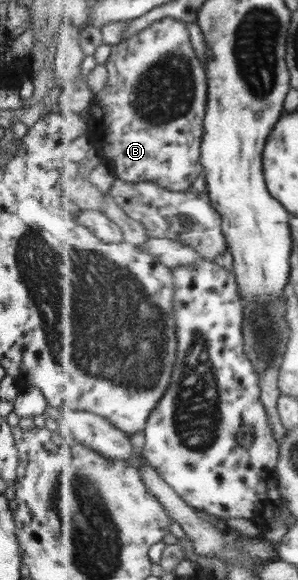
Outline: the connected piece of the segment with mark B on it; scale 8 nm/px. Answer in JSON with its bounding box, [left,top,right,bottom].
[83,18,209,192]

